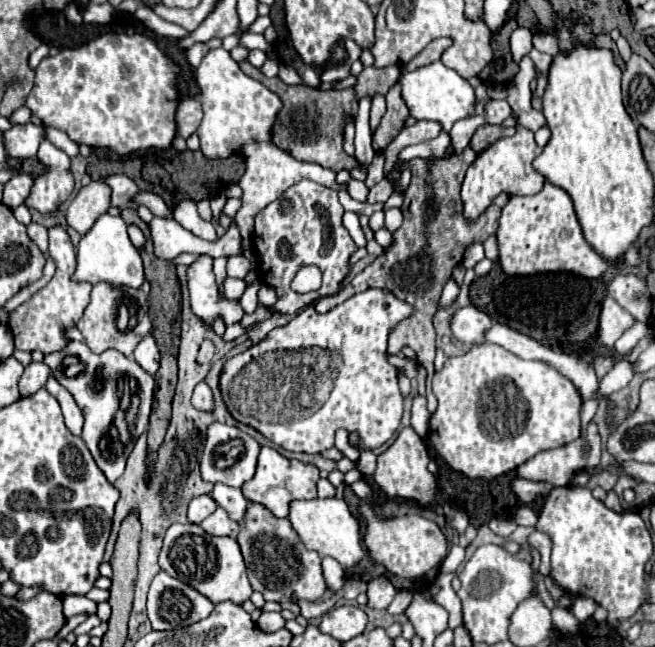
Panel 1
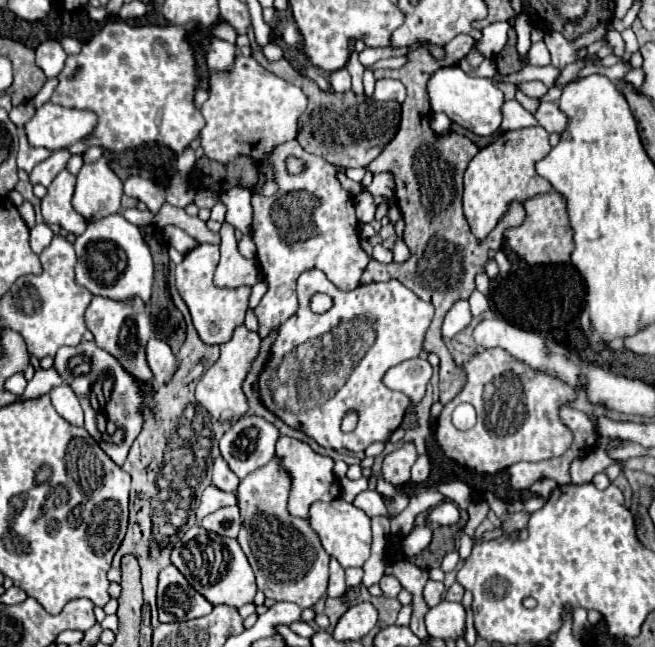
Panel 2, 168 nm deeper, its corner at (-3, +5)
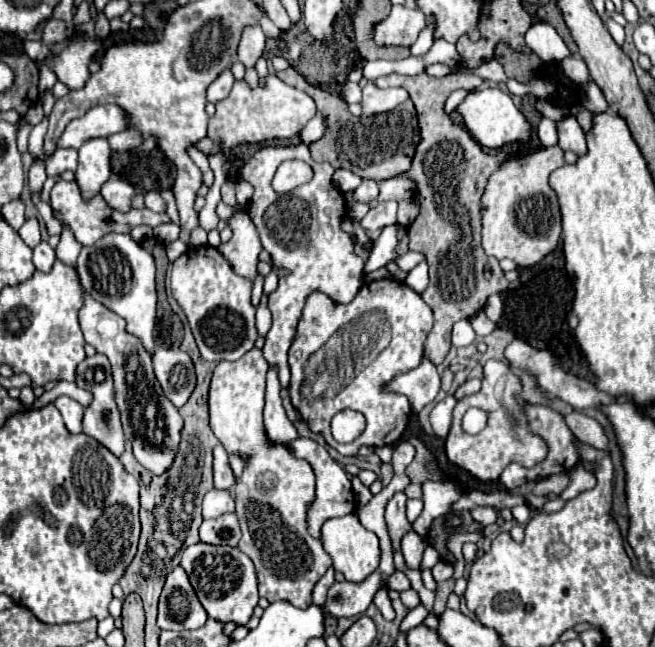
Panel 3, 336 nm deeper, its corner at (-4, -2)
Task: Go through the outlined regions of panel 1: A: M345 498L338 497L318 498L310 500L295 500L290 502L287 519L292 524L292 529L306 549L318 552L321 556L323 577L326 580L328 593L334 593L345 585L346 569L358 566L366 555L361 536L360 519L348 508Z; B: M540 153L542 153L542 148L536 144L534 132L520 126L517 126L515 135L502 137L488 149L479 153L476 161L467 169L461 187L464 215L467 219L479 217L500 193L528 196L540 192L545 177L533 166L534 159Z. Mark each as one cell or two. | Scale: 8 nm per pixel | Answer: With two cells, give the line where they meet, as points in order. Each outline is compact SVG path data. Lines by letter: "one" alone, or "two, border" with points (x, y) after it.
A: two, border (321, 558), (329, 555), (346, 568)
B: one

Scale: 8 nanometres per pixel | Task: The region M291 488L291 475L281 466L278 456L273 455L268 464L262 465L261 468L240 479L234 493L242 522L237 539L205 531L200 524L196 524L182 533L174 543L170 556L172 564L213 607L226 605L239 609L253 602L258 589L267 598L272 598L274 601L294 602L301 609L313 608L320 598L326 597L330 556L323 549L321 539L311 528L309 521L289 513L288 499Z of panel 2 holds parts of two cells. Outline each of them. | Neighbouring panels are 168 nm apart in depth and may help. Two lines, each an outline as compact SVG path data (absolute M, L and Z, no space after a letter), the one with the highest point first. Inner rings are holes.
M273 455L268 464L240 479L234 493L242 522L236 540L253 569L256 586L265 597L294 602L301 609L313 608L320 598L326 597L330 556L309 521L289 513L291 488L292 477L281 466L277 455Z
M196 524L182 533L171 548L170 560L189 581L189 584L213 607L226 605L239 609L243 605L253 602L255 593L258 591L256 576L239 541L205 531L200 524Z

